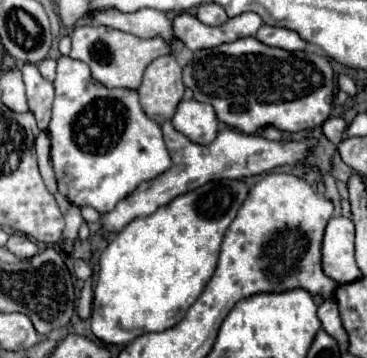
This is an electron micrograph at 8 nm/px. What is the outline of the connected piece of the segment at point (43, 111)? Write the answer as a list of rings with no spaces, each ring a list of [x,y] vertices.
[[[24,64],[22,66],[22,76],[26,84],[26,96],[28,96],[28,106],[30,112],[38,120],[38,128],[46,130],[50,122],[50,110],[52,110],[52,100],[54,100],[54,84],[44,80],[36,68],[36,64]]]

